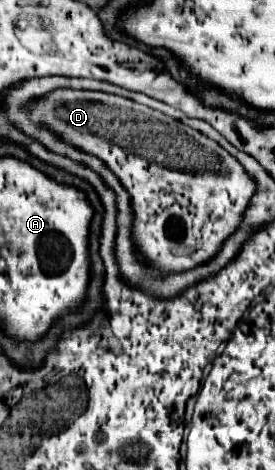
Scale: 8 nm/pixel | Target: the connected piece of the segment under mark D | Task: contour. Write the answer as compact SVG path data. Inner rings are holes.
M59 88L31 100L27 114L33 122L37 122L37 126L49 128L69 146L75 146L81 152L105 162L107 168L119 178L131 196L133 246L151 268L159 270L159 274L179 274L213 260L219 254L223 242L239 228L245 210L257 192L257 182L247 174L245 166L217 142L211 142L211 138L199 134L179 120L129 98L107 92ZM173 194L185 198L187 206L181 206Z

